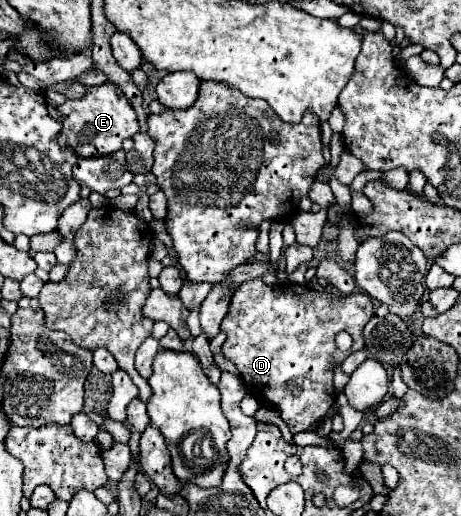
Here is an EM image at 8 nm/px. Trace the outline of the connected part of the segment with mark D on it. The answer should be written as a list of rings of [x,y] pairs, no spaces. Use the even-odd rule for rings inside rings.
[[[263,280],[243,282],[235,294],[229,308],[227,318],[221,322],[221,330],[227,340],[223,344],[223,354],[229,358],[241,372],[241,378],[247,390],[263,404],[277,406],[281,410],[281,418],[287,422],[289,430],[305,432],[313,424],[319,424],[327,410],[335,404],[335,388],[333,388],[333,366],[341,364],[351,352],[361,350],[363,344],[363,328],[373,316],[373,302],[363,292],[353,292],[349,296],[323,294],[311,290],[307,286],[285,284],[285,286],[267,286]],[[345,330],[353,338],[353,346],[347,352],[341,352],[335,346],[335,336]]]

